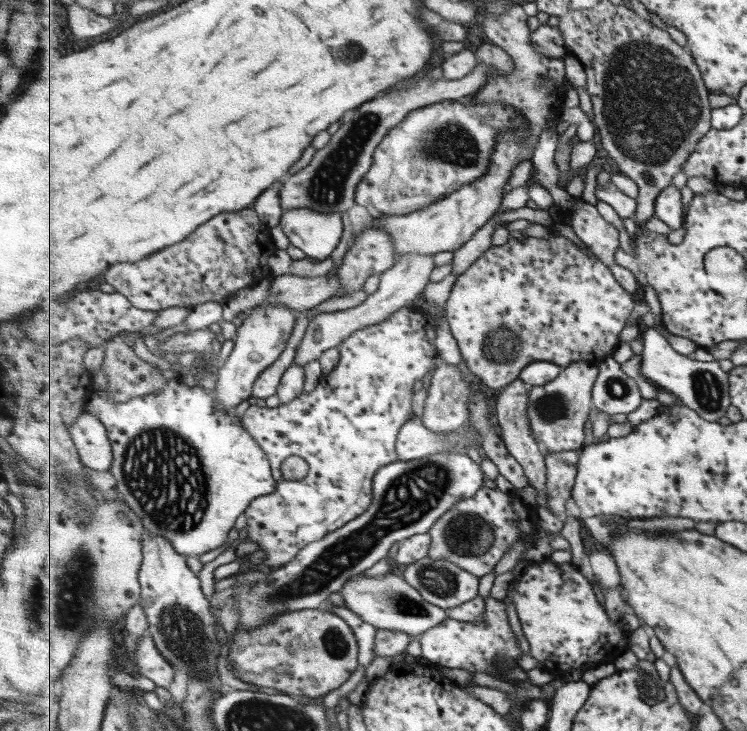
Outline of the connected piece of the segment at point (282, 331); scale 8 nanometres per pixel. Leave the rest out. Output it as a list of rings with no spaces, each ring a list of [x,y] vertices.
[[[278,305],[255,307],[235,336],[234,350],[230,353],[224,365],[216,369],[215,402],[219,402],[221,410],[237,408],[243,400],[254,396],[255,382],[262,373],[279,360],[288,346],[290,337],[298,323],[299,312]]]

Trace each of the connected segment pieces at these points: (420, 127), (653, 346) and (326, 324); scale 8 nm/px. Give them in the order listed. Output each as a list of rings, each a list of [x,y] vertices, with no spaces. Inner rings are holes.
[[[444,101],[421,109],[413,110],[399,126],[391,129],[386,138],[379,144],[374,154],[374,161],[369,172],[358,184],[356,203],[364,206],[373,218],[392,217],[411,214],[413,211],[426,209],[449,194],[457,192],[465,185],[471,185],[487,174],[491,158],[499,144],[499,136],[513,132],[521,138],[527,138],[529,121],[523,113],[513,106],[501,102],[486,104],[461,104],[458,101]]]
[[[657,330],[657,335],[641,337],[644,344],[642,376],[645,380],[656,383],[659,387],[671,392],[685,405],[698,411],[703,418],[716,421],[727,416],[731,404],[729,376],[723,372],[718,360],[701,362],[691,355],[681,355],[673,350],[667,338]]]
[[[419,254],[399,257],[393,268],[386,270],[380,275],[378,289],[372,295],[367,296],[360,305],[338,312],[316,314],[300,342],[294,364],[299,367],[311,364],[311,362],[319,360],[325,350],[337,349],[356,331],[362,330],[369,325],[380,324],[388,320],[392,315],[395,315],[399,310],[414,306],[415,298],[418,298],[422,292],[425,292],[427,284],[431,282],[429,276],[431,276],[433,268],[435,268],[433,254],[429,254],[429,256]]]

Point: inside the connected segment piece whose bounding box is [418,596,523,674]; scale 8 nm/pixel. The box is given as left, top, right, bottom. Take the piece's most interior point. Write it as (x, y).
(474, 646)

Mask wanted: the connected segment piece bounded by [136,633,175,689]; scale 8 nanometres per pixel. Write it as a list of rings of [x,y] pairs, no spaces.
[[[149,633],[137,639],[136,661],[139,673],[150,679],[156,686],[167,689],[169,684],[173,684],[175,668],[171,666],[170,662],[167,662],[166,658],[163,658],[161,651]]]

